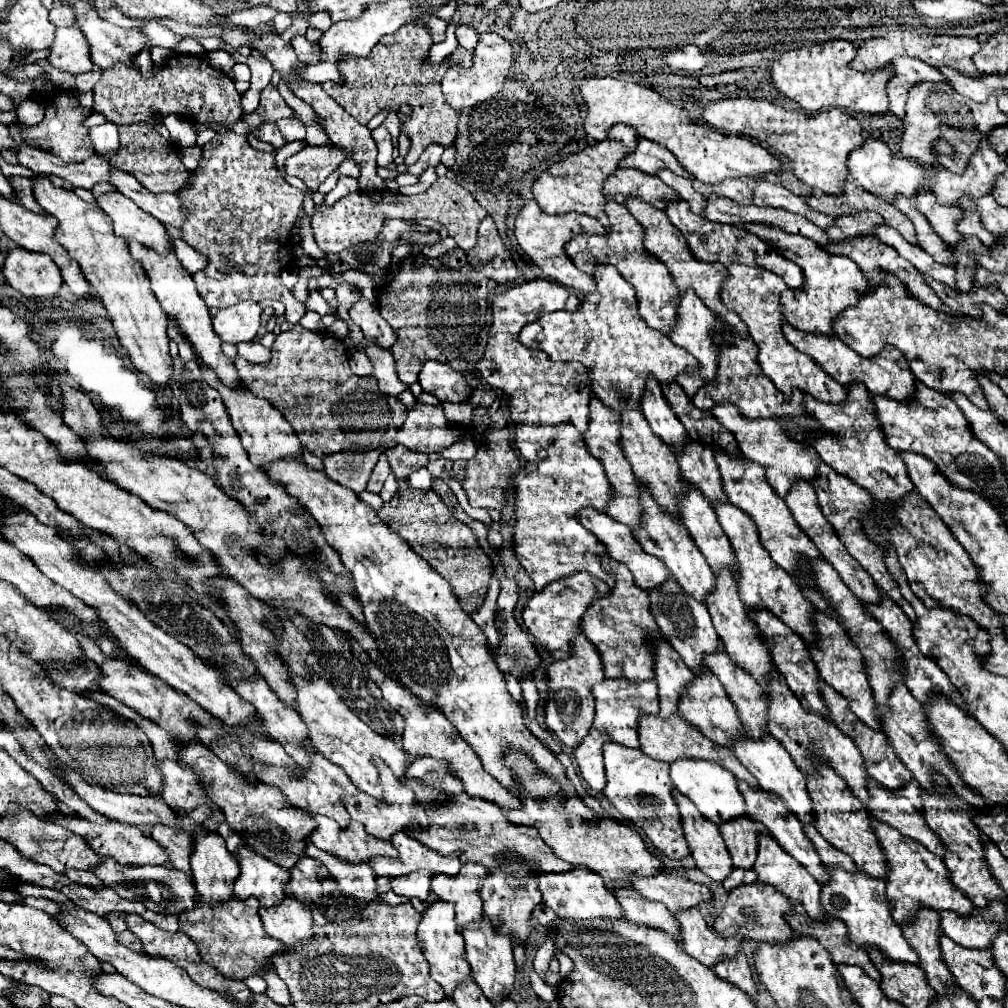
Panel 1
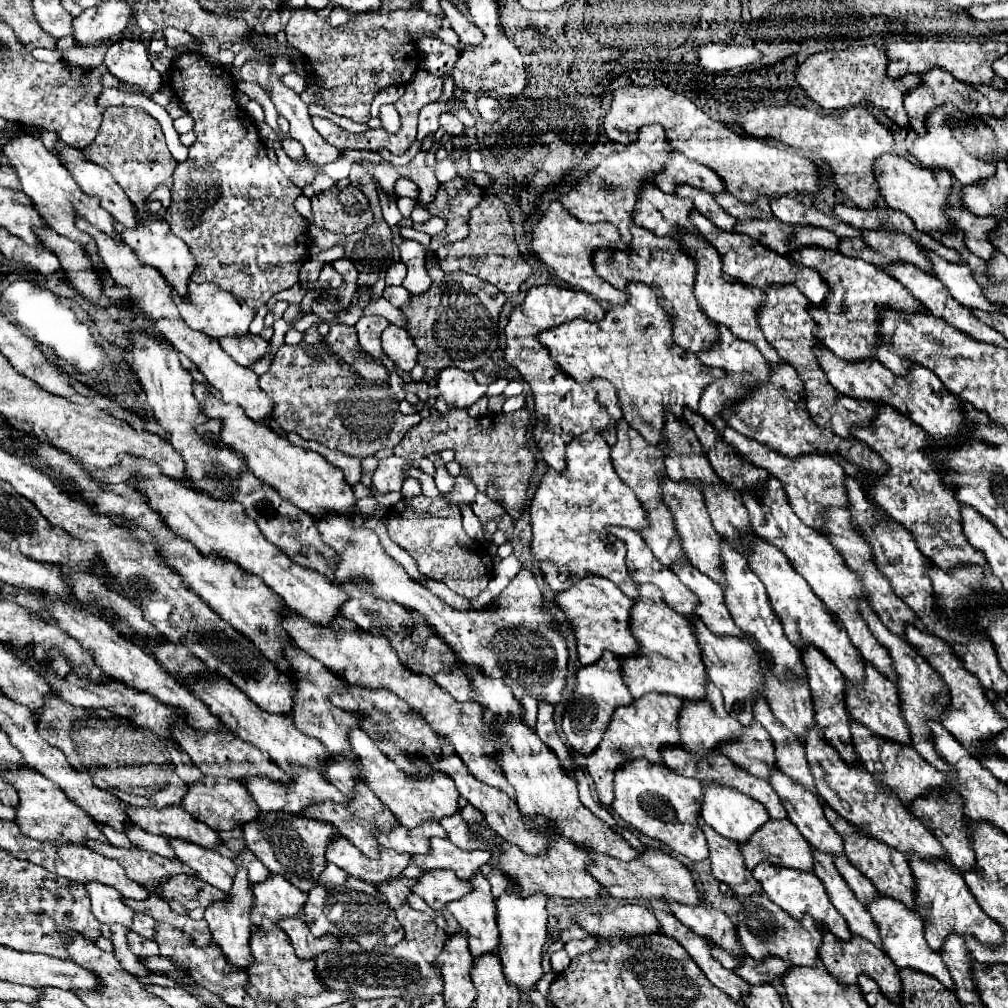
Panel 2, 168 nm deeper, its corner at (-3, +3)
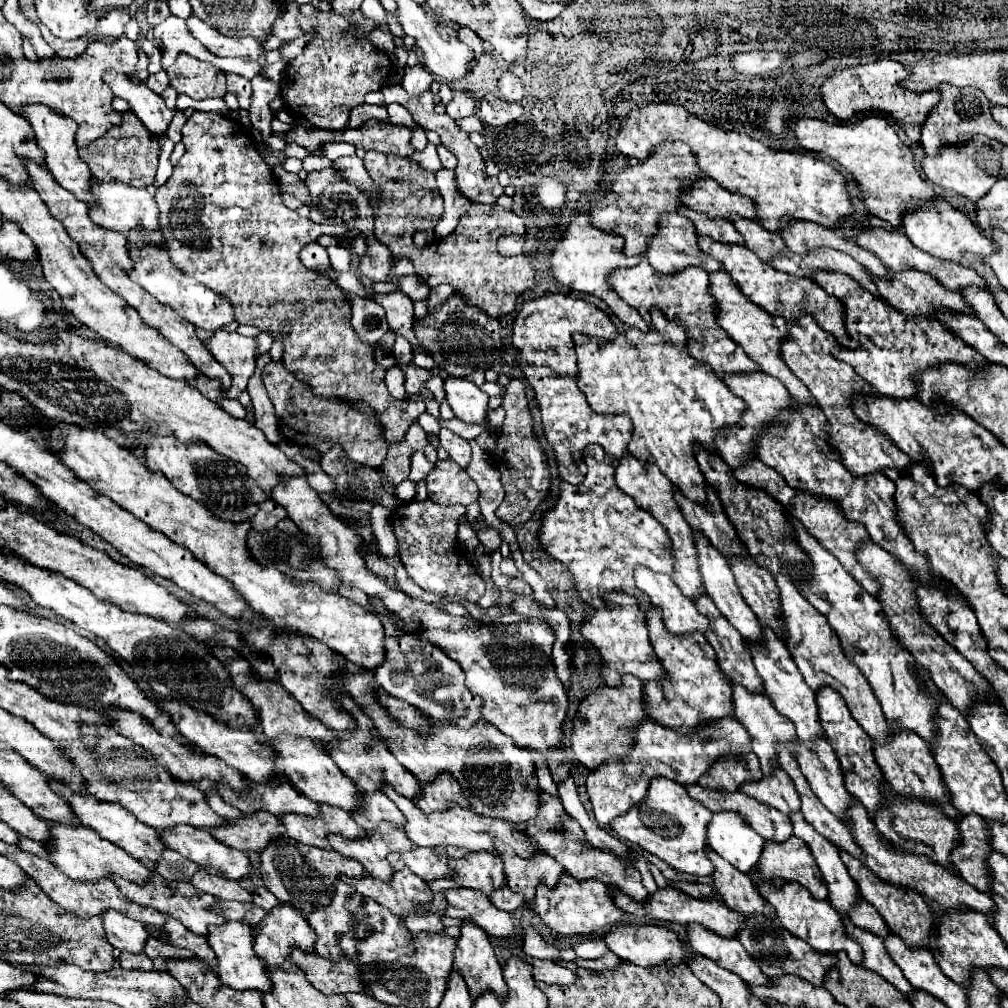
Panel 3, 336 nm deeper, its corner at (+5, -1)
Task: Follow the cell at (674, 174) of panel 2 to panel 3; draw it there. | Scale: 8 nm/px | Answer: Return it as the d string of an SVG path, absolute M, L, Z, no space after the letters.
M715 180L711 184L695 184L695 188L691 188L687 196L683 196L683 204L715 220L731 220L731 216L735 214L741 218L757 220L755 202L751 198L731 194L725 188L719 188Z

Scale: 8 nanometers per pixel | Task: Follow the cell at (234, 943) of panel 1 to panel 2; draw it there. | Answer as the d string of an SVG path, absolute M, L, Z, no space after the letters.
M263 918L261 924L251 934L249 944L251 944L253 964L245 968L245 972L249 976L249 982L247 982L245 990L247 990L247 994L251 994L253 1000L279 1004L283 1000L293 1000L297 994L315 996L315 994L325 990L321 980L315 976L313 960L303 960L303 958L295 956L289 938L285 936L283 930L279 930L277 922Z

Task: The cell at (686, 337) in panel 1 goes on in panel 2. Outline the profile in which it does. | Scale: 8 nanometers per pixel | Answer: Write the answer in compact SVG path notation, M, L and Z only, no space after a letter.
M715 324L715 328L717 328L715 342L711 342L707 348L703 348L695 354L703 364L725 370L725 378L715 380L713 384L709 384L701 392L701 400L699 400L699 414L703 418L711 420L717 426L717 430L721 430L725 426L725 420L719 418L721 408L725 404L731 404L733 400L741 398L747 388L751 388L755 384L761 384L761 382L767 382L769 380L769 364L767 364L767 360L763 360L761 352L755 348L755 344L751 344L747 340L741 340L737 336L731 336L731 332L727 332L727 328L723 324Z

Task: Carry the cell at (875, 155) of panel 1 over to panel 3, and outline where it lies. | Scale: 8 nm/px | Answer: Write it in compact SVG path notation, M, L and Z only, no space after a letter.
M937 198L935 204L927 204L927 208L917 208L917 212L907 212L907 216L903 216L903 230L905 230L905 236L919 250L923 250L929 256L939 258L939 260L961 262L963 254L967 254L967 252L977 254L981 258L997 252L993 240L967 214L955 210L943 198Z

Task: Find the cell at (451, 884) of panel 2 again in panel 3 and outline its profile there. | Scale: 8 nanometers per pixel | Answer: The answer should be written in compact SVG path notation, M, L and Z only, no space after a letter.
M469 888L447 890L445 898L449 908L445 910L447 916L453 918L471 918L479 928L497 936L497 938L515 938L521 940L519 930L513 924L509 912L497 910L487 896L481 892L471 892Z

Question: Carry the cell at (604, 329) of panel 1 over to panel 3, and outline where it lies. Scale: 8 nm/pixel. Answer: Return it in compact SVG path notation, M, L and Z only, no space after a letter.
M651 310L653 316L653 328L643 334L637 328L631 332L619 334L613 342L595 340L587 336L575 336L577 344L577 366L579 366L579 378L577 384L585 392L589 406L597 414L625 414L633 422L633 436L629 444L629 454L645 464L655 464L675 488L679 488L689 500L703 504L707 502L707 482L701 474L701 468L695 458L693 446L699 444L711 452L715 452L715 436L723 428L731 428L739 424L743 412L747 410L747 404L735 396L723 380L719 380L713 370L707 364L697 362L689 350L687 350L687 334L679 324L671 324L665 320L663 312Z

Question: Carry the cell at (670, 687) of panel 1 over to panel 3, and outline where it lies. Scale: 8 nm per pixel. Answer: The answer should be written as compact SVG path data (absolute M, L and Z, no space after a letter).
M755 754L743 756L743 760L719 760L701 778L699 786L723 792L735 792L741 784L761 780L763 772Z

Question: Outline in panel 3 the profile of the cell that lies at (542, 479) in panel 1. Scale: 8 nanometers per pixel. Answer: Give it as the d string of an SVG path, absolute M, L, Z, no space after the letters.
M587 446L583 456L589 468L587 478L579 486L565 482L561 484L561 494L555 508L547 512L541 522L541 548L547 556L561 562L573 574L575 586L587 604L603 608L603 594L627 592L635 596L643 608L645 594L635 586L633 570L643 564L649 570L673 574L669 534L647 510L639 508L629 494L619 490L613 478L615 468L607 464L601 446Z

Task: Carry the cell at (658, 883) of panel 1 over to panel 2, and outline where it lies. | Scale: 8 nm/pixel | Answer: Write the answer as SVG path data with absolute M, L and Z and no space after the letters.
M665 900L665 902L671 914L677 916L679 922L689 926L693 932L715 942L727 952L733 952L735 956L743 954L743 948L739 948L739 940L735 936L735 926L731 924L729 916L719 908L711 906L709 902L701 902L697 906L687 906L675 900Z

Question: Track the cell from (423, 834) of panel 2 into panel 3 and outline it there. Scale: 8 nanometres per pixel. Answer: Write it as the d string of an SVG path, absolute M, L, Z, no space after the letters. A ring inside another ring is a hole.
M413 848L411 852L397 852L397 854L389 856L389 862L395 870L401 870L403 866L411 868L425 882L449 878L447 856L433 854L433 848ZM435 864L437 864L437 868L435 868Z

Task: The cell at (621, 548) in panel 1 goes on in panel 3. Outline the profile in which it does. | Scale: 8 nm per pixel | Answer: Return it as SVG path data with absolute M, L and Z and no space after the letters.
M637 568L635 582L637 588L651 598L651 604L661 610L665 628L671 634L705 634L709 630L709 620L697 612L695 604L679 592L677 584L667 574L653 574L649 568Z

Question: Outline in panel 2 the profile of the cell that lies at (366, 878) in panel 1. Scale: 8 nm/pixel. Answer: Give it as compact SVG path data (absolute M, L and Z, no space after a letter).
M393 878L393 880L385 882L385 886L377 884L377 890L387 896L391 908L399 908L399 904L405 904L405 902L407 902L405 898L407 898L407 894L411 892L411 884L415 884L415 879L397 878L397 880L395 880L395 878Z

